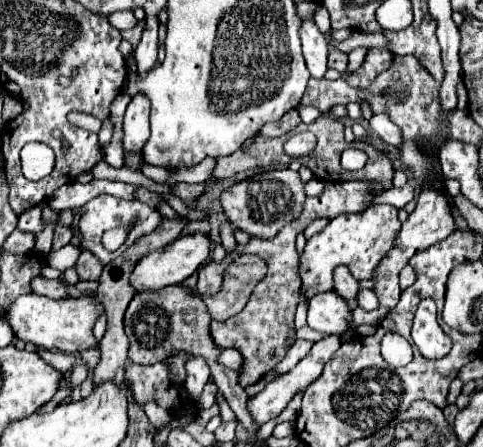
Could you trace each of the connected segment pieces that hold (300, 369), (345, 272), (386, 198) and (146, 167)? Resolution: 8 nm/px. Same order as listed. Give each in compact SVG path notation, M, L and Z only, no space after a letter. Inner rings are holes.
M326 336L326 338L318 340L318 342L312 346L310 354L308 354L304 360L300 360L290 372L278 376L278 378L276 378L274 382L270 382L260 394L252 396L252 398L248 400L248 404L246 404L246 408L248 408L248 412L250 412L252 420L254 420L254 424L262 426L264 422L276 418L276 416L286 408L286 404L290 402L290 398L292 398L298 390L304 390L310 382L314 382L314 378L318 378L318 376L322 374L324 364L334 356L334 352L336 352L338 348L340 348L340 338L338 338L338 336Z
M338 266L334 270L334 290L342 296L342 298L356 298L358 292L358 282L356 278L350 274L350 270L346 266Z
M406 184L404 188L390 188L384 194L376 196L372 200L372 204L392 204L396 208L404 208L410 200L414 198L414 188L410 184Z
M144 164L141 168L141 172L148 178L158 182L165 183L170 175L168 169L149 164Z

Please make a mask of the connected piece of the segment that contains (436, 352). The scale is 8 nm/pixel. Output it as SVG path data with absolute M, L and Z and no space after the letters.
M432 298L422 300L416 310L414 326L412 326L412 340L418 346L420 354L426 358L442 358L452 348L450 338L444 334L444 330L438 324L436 304Z

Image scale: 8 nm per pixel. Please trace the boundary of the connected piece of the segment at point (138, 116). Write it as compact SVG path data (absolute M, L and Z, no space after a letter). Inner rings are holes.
M142 94L132 96L124 114L124 148L128 152L140 152L142 146L146 144L146 138L150 136L148 114L150 100Z

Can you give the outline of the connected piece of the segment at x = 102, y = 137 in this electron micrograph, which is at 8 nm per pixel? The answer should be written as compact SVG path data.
M105 119L102 122L102 127L100 131L98 132L98 140L100 146L101 147L106 146L110 142L112 135L113 135L113 125L109 119Z

